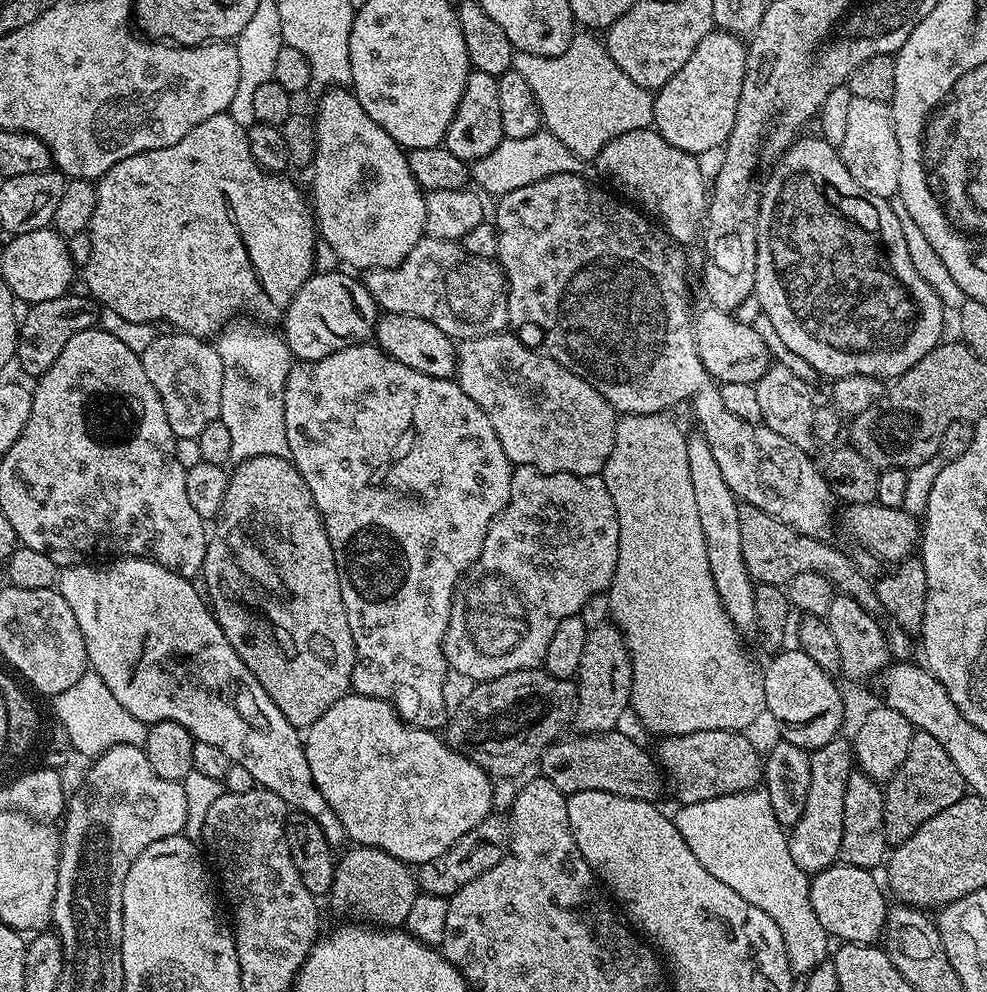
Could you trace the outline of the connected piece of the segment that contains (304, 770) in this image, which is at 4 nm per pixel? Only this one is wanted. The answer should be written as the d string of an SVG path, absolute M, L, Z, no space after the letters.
M116 558L111 562L85 562L61 567L58 591L62 598L66 598L70 610L74 610L74 618L78 618L78 626L82 630L82 638L86 642L91 671L98 673L102 682L106 682L106 686L110 686L110 694L114 694L114 698L118 698L118 702L122 702L122 706L126 706L126 710L130 710L130 714L134 714L134 718L138 718L147 725L169 720L170 722L178 722L178 726L186 726L186 730L192 735L193 740L211 742L213 746L218 746L218 750L223 750L230 757L232 763L246 766L246 770L250 770L250 774L254 774L257 785L278 794L278 798L282 798L282 802L288 805L289 809L314 817L320 824L320 829L324 831L324 837L328 839L329 844L339 845L339 840L345 839L344 827L330 810L330 802L326 802L326 798L322 798L322 790L318 790L318 786L314 782L314 774L310 774L310 762L306 762L301 733L293 724L286 722L282 710L278 710L278 706L274 706L270 694L266 694L266 690L262 690L258 678L254 678L254 674L250 674L246 662L242 662L242 658L238 658L238 654L234 654L234 646L230 646L230 642L226 642L226 634L222 634L222 626L218 626L216 617L212 615L212 609L206 603L201 589L197 585L196 589L192 584L195 583L189 577L174 574L170 570L158 566L153 560Z

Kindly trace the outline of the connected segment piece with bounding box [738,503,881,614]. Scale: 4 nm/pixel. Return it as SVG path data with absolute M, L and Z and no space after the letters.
M745 503L740 504L738 527L740 533L742 533L742 562L746 562L746 570L752 575L753 581L757 585L775 584L786 586L798 574L810 574L813 572L814 574L822 574L822 578L830 581L839 595L854 598L854 602L858 602L858 606L862 606L867 612L876 614L881 611L875 583L865 576L851 555L847 556L842 549L835 548L832 542L815 540L809 536L800 536L794 529L786 526L778 518L766 514L766 510L758 510L754 506Z

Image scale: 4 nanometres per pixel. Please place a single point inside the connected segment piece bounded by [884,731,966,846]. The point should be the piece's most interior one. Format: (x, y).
(927, 782)

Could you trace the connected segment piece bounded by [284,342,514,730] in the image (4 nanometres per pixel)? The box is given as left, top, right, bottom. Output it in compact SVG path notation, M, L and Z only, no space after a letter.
M372 342L349 344L334 354L326 354L326 358L293 363L286 378L284 409L288 456L302 474L306 486L310 486L310 494L324 519L326 534L334 550L334 562L338 566L342 602L346 606L346 618L356 647L351 691L357 696L385 700L402 719L418 728L443 729L450 715L449 709L444 709L444 679L450 676L448 660L444 656L444 635L450 622L452 598L468 567L482 554L482 542L486 542L486 534L494 518L504 509L506 502L510 502L510 478L514 465L506 458L506 450L502 450L502 442L498 442L498 434L494 434L490 418L482 406L462 390L460 383L452 378L443 380L410 370L410 366L402 366L402 362L390 358Z

